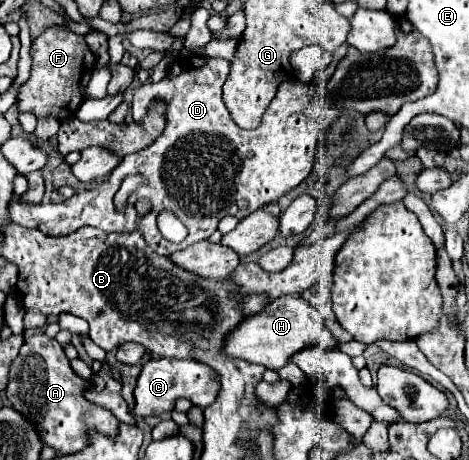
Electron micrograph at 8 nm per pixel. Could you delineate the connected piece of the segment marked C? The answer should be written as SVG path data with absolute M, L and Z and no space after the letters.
M150 359L148 363L144 363L138 381L136 381L136 389L134 389L134 409L132 415L134 417L154 417L154 415L162 415L174 409L174 403L184 397L188 401L192 401L192 405L206 409L208 405L212 405L218 397L220 391L220 375L218 371L214 371L210 365L202 363L202 361L194 361L194 359Z

